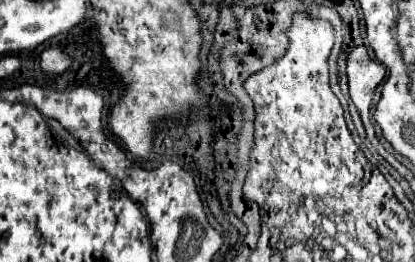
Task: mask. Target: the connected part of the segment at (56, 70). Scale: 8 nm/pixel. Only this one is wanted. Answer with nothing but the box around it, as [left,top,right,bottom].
[41,47,71,75]

